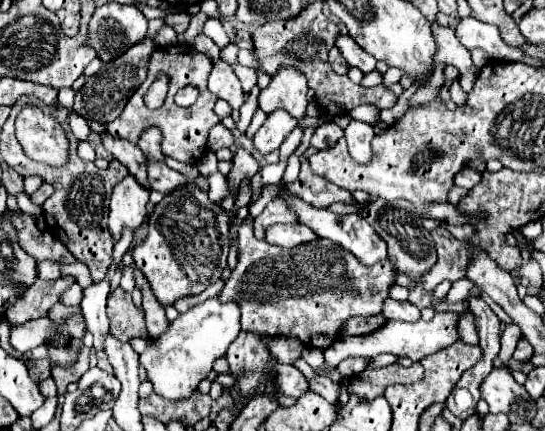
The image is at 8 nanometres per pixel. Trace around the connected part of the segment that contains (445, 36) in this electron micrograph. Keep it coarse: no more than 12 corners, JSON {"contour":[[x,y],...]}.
{"contour":[[433,23],[441,63],[461,71],[461,89],[471,91],[477,79],[469,51],[459,43],[451,27]]}

